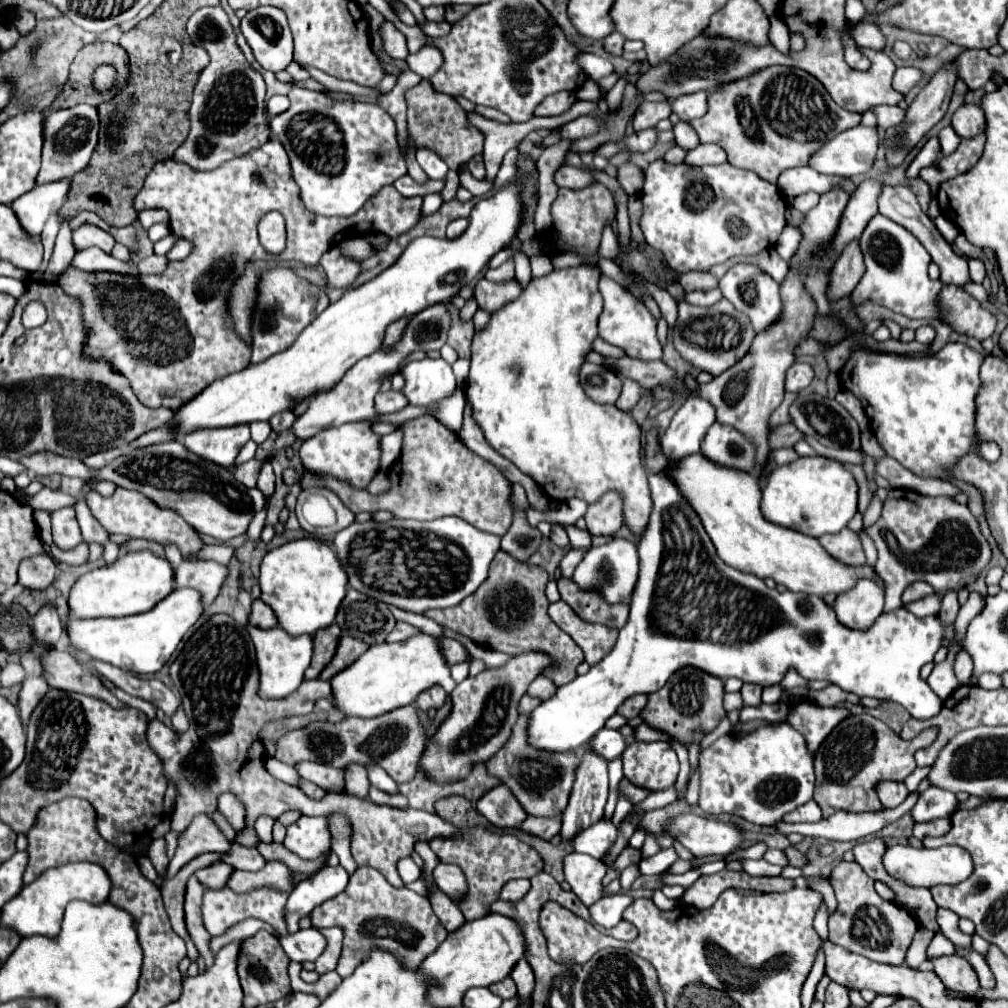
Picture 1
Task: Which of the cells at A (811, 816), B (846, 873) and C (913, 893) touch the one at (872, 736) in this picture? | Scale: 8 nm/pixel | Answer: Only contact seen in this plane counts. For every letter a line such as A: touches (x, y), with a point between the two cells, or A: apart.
A: touches (819, 807)
B: apart
C: apart

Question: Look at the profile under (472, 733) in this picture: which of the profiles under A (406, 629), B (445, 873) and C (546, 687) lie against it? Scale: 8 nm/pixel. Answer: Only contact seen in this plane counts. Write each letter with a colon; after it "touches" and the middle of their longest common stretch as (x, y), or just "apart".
A: apart
B: apart
C: touches (531, 682)

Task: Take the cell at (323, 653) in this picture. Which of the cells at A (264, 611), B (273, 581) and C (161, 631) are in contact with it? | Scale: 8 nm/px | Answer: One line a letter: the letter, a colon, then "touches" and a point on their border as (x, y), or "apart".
A: apart
B: touches (323, 627)
C: apart

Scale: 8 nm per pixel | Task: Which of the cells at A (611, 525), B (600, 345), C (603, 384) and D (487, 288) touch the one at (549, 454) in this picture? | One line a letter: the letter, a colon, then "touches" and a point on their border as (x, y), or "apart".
A: touches (620, 501)
B: touches (593, 341)
C: touches (585, 393)
D: touches (507, 303)

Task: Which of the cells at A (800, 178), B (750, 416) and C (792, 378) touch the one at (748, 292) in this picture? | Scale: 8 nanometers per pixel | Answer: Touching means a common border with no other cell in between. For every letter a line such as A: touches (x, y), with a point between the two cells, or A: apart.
A: apart
B: touches (779, 315)
C: apart

